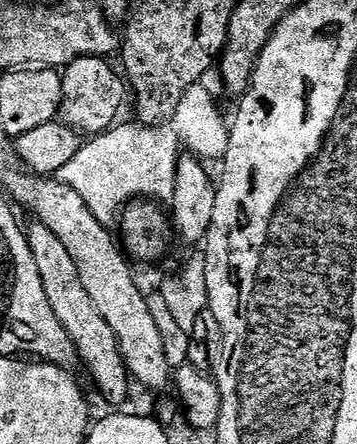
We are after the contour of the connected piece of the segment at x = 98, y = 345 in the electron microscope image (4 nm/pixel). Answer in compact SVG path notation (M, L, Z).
M39 222L32 224L31 228L25 229L26 241L32 250L32 258L36 258L36 270L40 270L40 282L44 282L44 294L48 298L48 306L52 306L52 314L56 314L56 322L60 322L68 338L72 338L77 359L80 364L82 360L83 366L90 371L103 398L114 404L124 403L130 392L132 377L126 368L126 360L120 354L116 334L112 334L112 326L104 322L88 290L84 290L84 282L80 282L80 270L76 270L76 262L72 262L60 238L56 238L48 226Z

